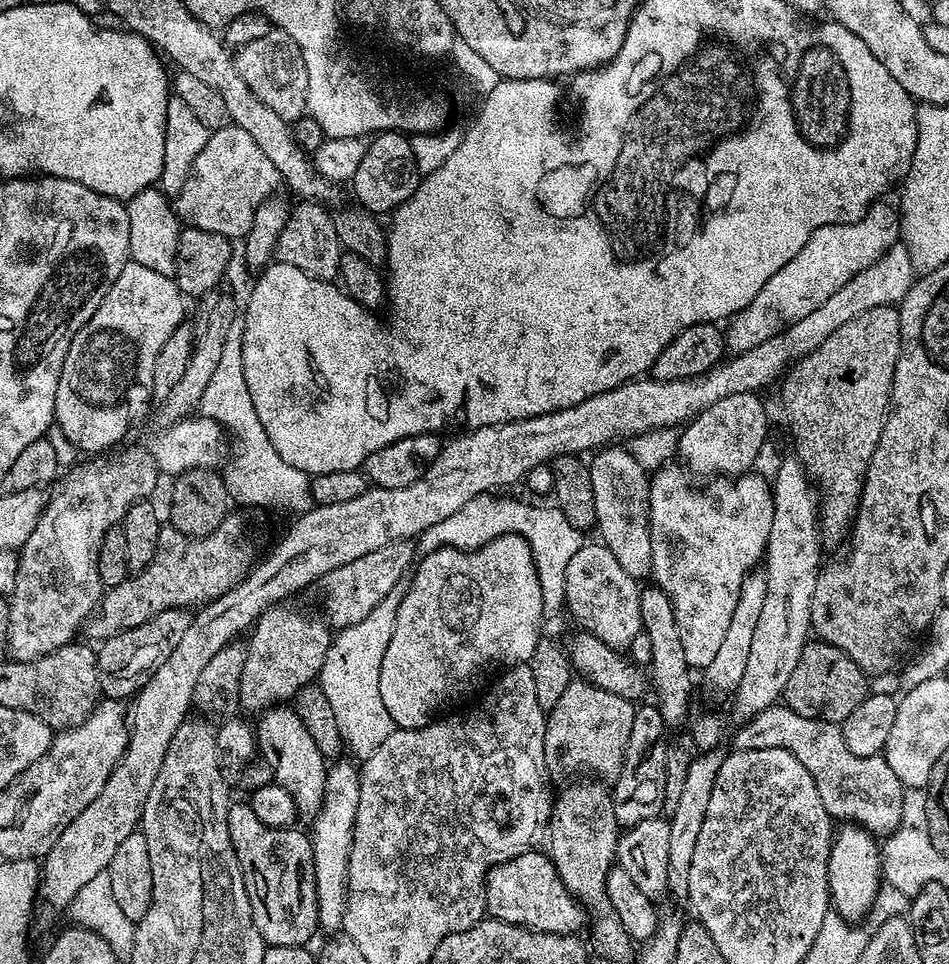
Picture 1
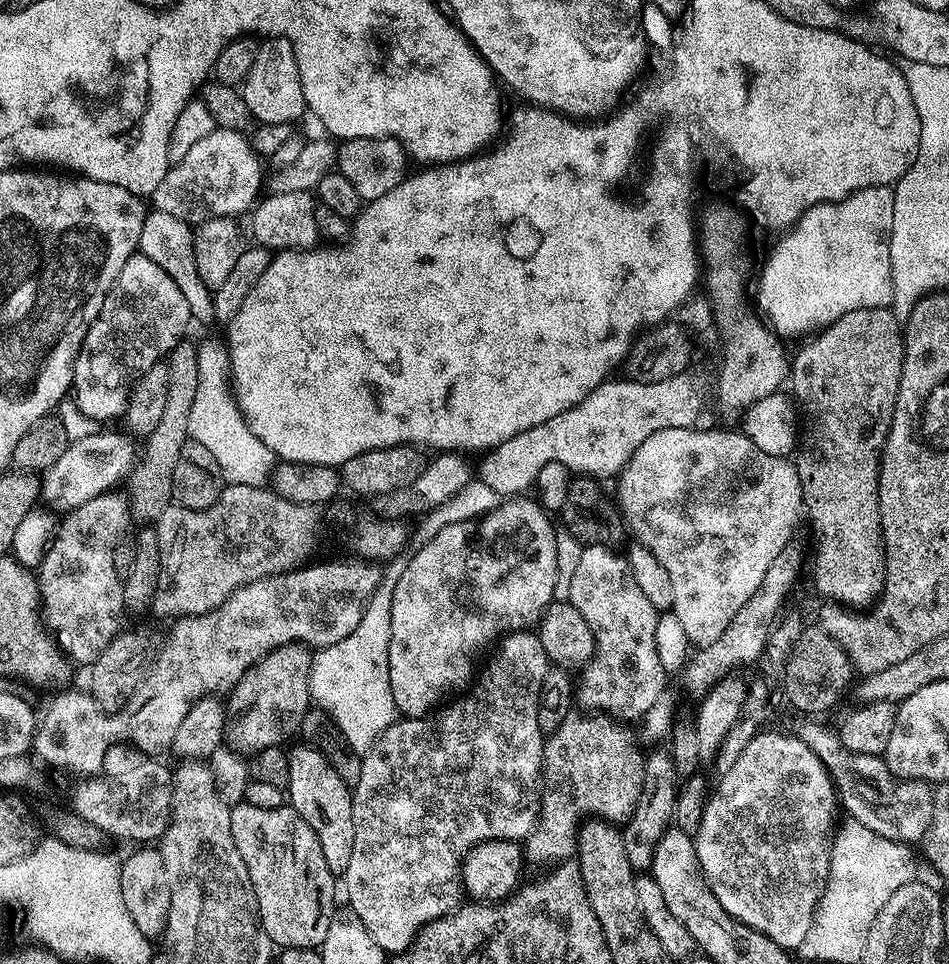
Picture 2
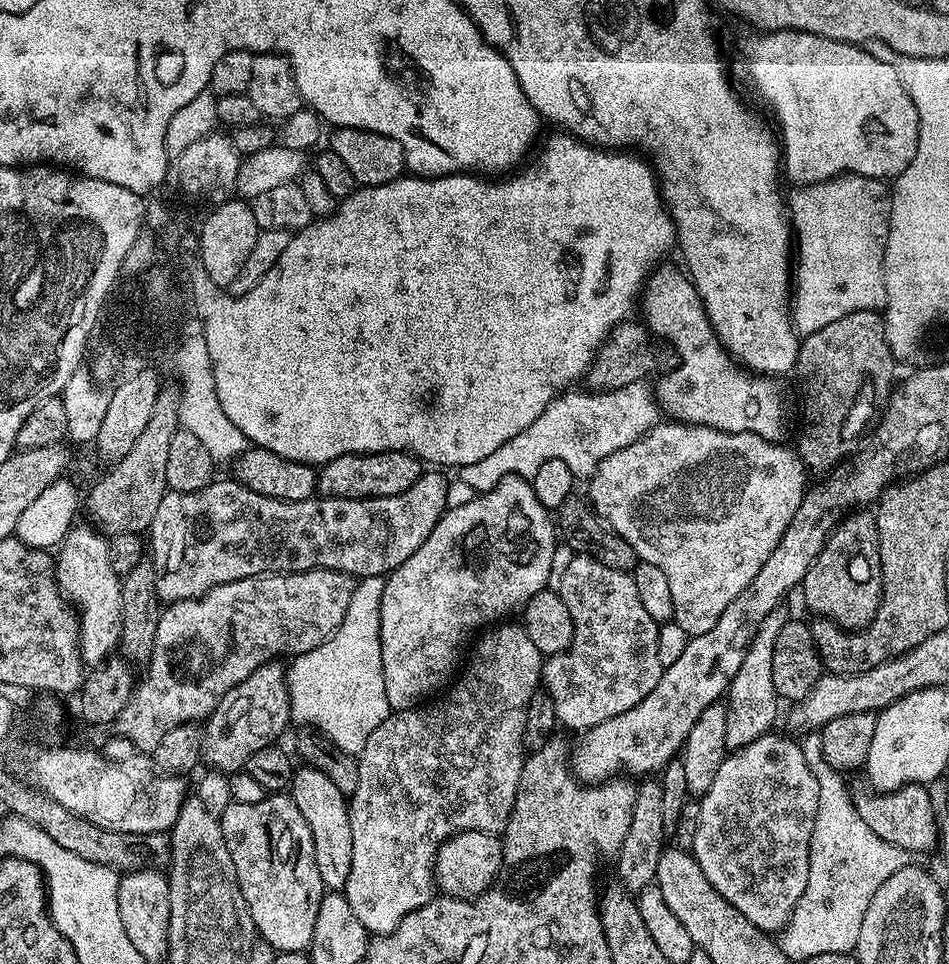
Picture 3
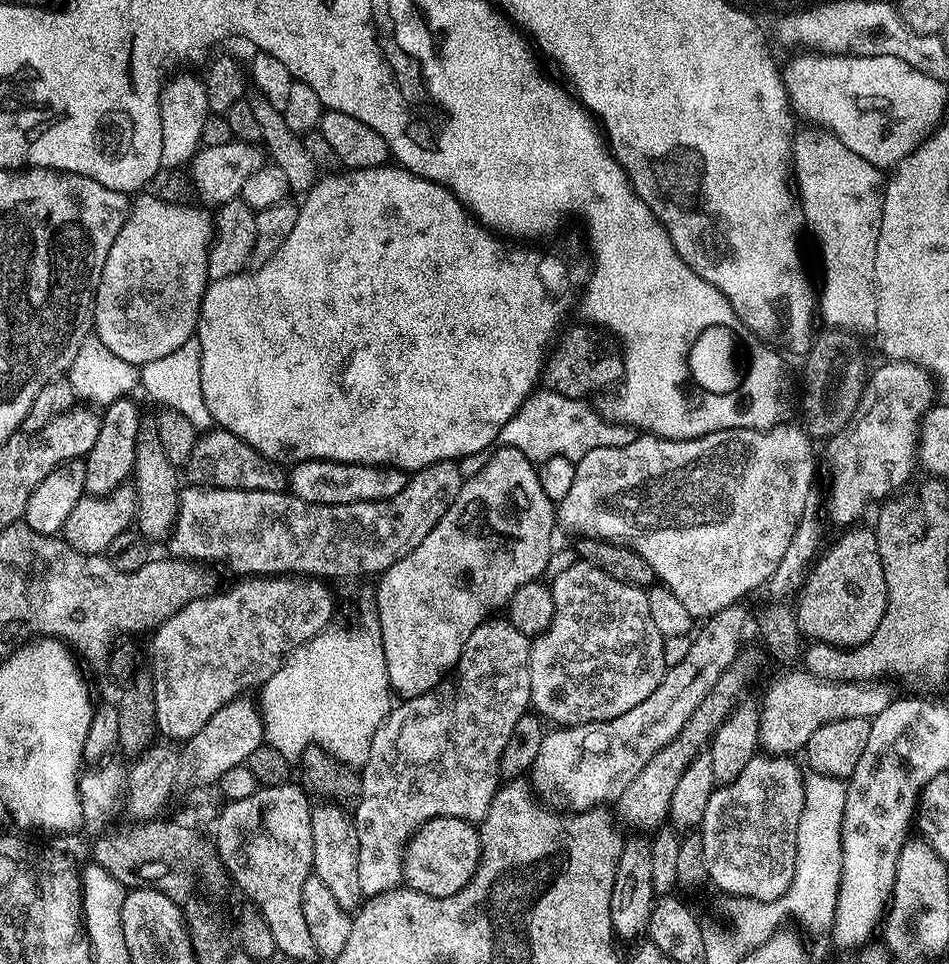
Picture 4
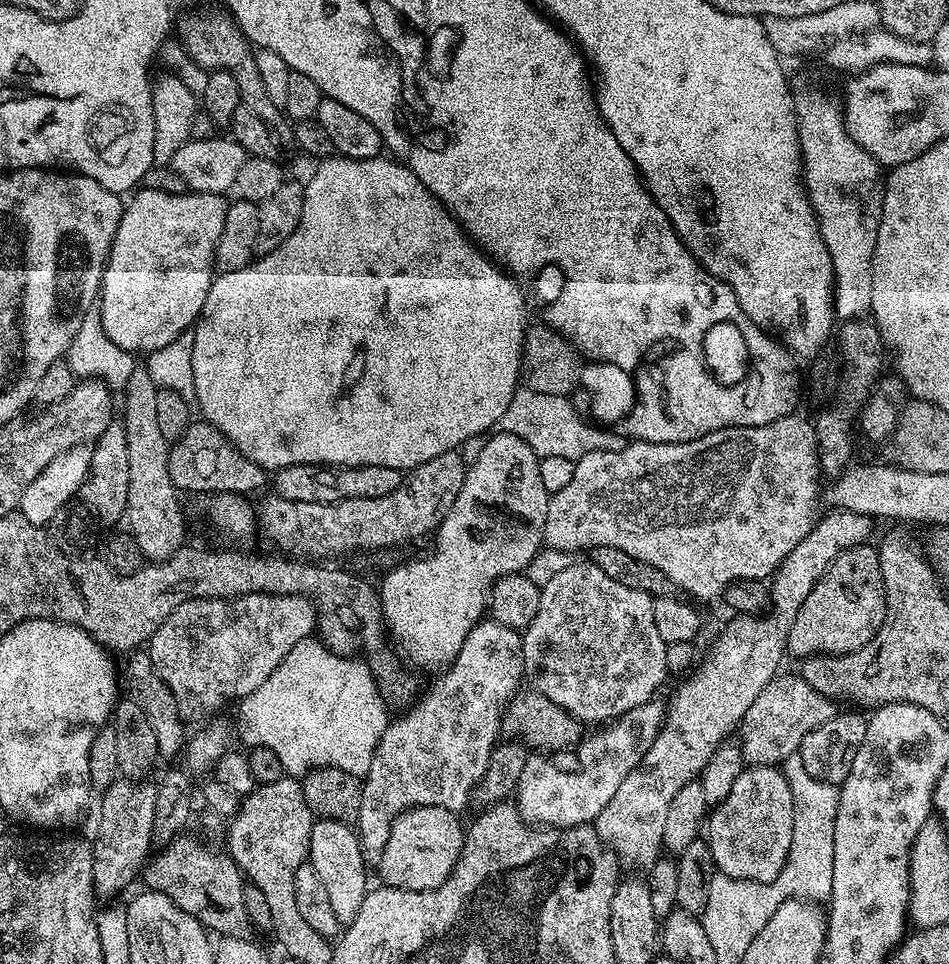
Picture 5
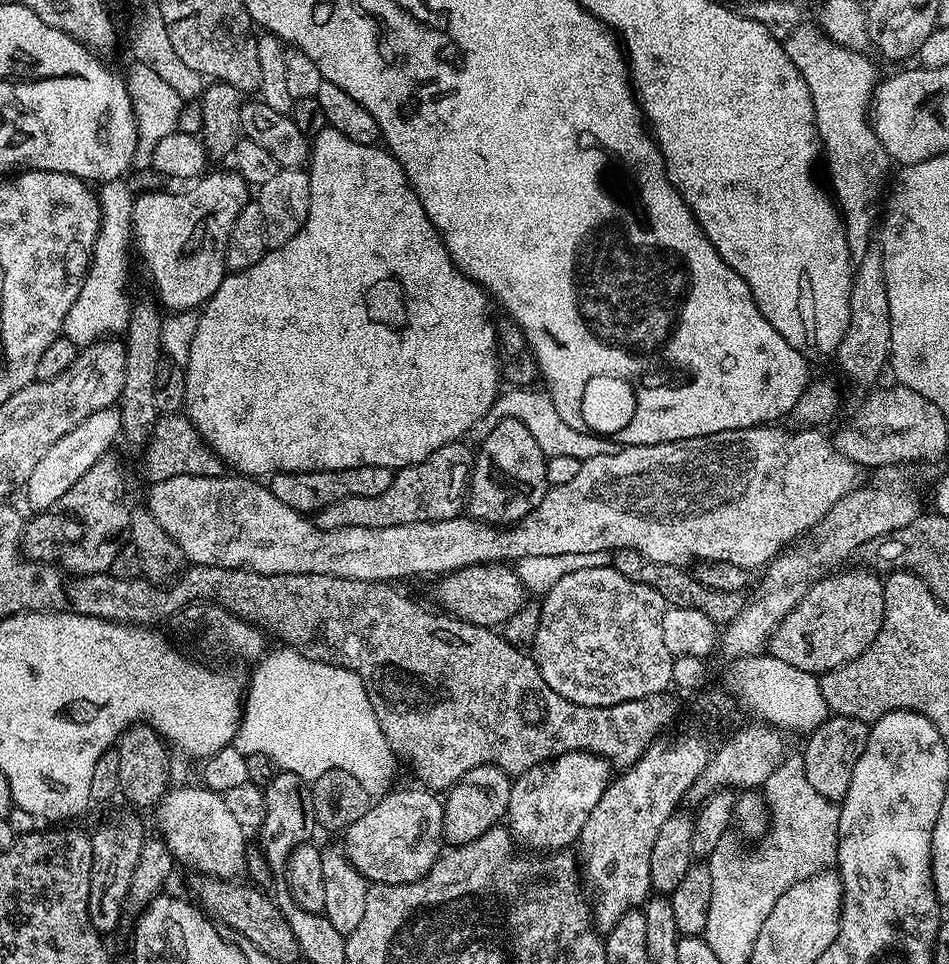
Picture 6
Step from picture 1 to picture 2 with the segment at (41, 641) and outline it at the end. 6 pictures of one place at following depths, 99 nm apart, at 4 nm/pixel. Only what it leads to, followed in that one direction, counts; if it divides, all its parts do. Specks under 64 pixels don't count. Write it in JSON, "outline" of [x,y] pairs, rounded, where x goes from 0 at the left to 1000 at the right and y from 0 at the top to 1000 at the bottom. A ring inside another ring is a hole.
{"outline":[[[126,508],[109,510],[86,525],[75,527],[66,532],[67,539],[58,545],[57,555],[46,571],[41,588],[37,590],[36,599],[40,627],[44,632],[44,647],[53,657],[60,672],[67,677],[73,686],[96,691],[107,673],[117,666],[122,657],[128,655],[126,630],[133,627],[131,607],[128,594],[122,594],[122,585],[118,582],[118,567],[126,560],[126,555],[135,548],[137,540],[137,519]]]}

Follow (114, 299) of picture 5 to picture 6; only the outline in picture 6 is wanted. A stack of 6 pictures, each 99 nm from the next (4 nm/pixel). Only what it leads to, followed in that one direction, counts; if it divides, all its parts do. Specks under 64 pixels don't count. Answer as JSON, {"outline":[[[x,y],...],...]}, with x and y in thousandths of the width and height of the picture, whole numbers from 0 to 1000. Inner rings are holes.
{"outline":[[[222,178],[195,194],[195,199],[182,203],[177,199],[152,199],[140,210],[141,261],[152,269],[164,298],[163,310],[177,324],[210,321],[230,301],[238,285],[238,255],[242,239],[247,239],[247,226],[263,211],[263,192],[252,179]]]}

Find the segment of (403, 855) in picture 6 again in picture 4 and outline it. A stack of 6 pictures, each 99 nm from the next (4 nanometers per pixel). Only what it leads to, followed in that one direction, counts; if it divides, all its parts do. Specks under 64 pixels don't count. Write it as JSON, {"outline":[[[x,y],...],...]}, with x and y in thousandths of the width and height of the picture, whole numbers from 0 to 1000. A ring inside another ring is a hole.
{"outline":[[[463,846],[449,854],[434,868],[426,884],[425,916],[438,925],[457,932],[483,927],[506,896],[506,865],[503,856],[487,849]]]}

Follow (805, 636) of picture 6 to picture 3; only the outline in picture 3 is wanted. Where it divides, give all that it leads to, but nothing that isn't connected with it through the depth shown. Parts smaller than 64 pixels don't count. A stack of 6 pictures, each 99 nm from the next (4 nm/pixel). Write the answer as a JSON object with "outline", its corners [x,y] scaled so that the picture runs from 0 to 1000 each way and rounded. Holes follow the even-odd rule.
{"outline":[[[915,529],[899,530],[874,554],[869,568],[849,594],[847,627],[857,640],[878,643],[884,651],[905,654],[923,640],[930,611],[923,536]]]}

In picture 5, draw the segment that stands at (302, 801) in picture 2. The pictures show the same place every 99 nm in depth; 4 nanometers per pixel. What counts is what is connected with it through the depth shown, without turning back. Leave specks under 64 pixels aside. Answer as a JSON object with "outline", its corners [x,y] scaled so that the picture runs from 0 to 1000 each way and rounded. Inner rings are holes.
{"outline":[[[334,850],[329,856],[323,895],[329,896],[334,904],[335,911],[338,912],[339,919],[348,930],[356,956],[365,961],[370,954],[377,952],[377,944],[381,944],[381,936],[390,924],[390,916],[388,917],[390,900],[379,881],[376,860],[361,851]]]}

